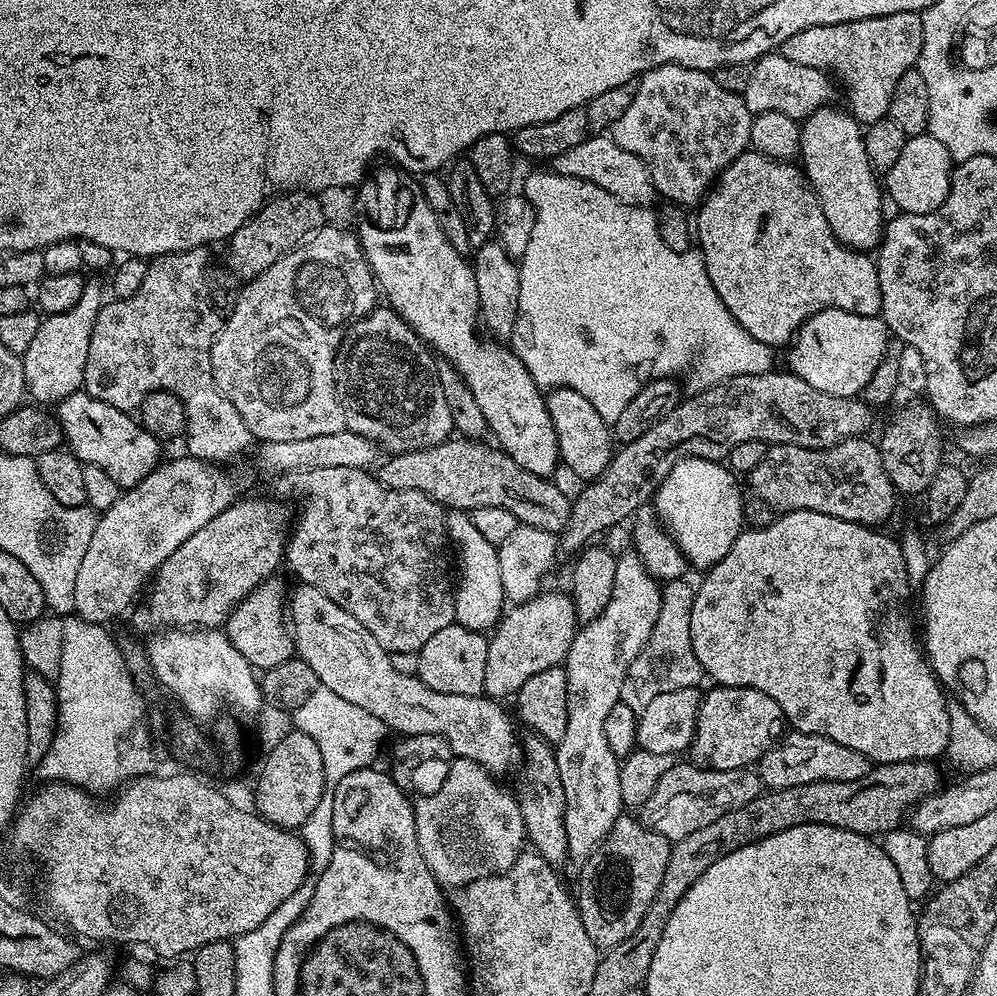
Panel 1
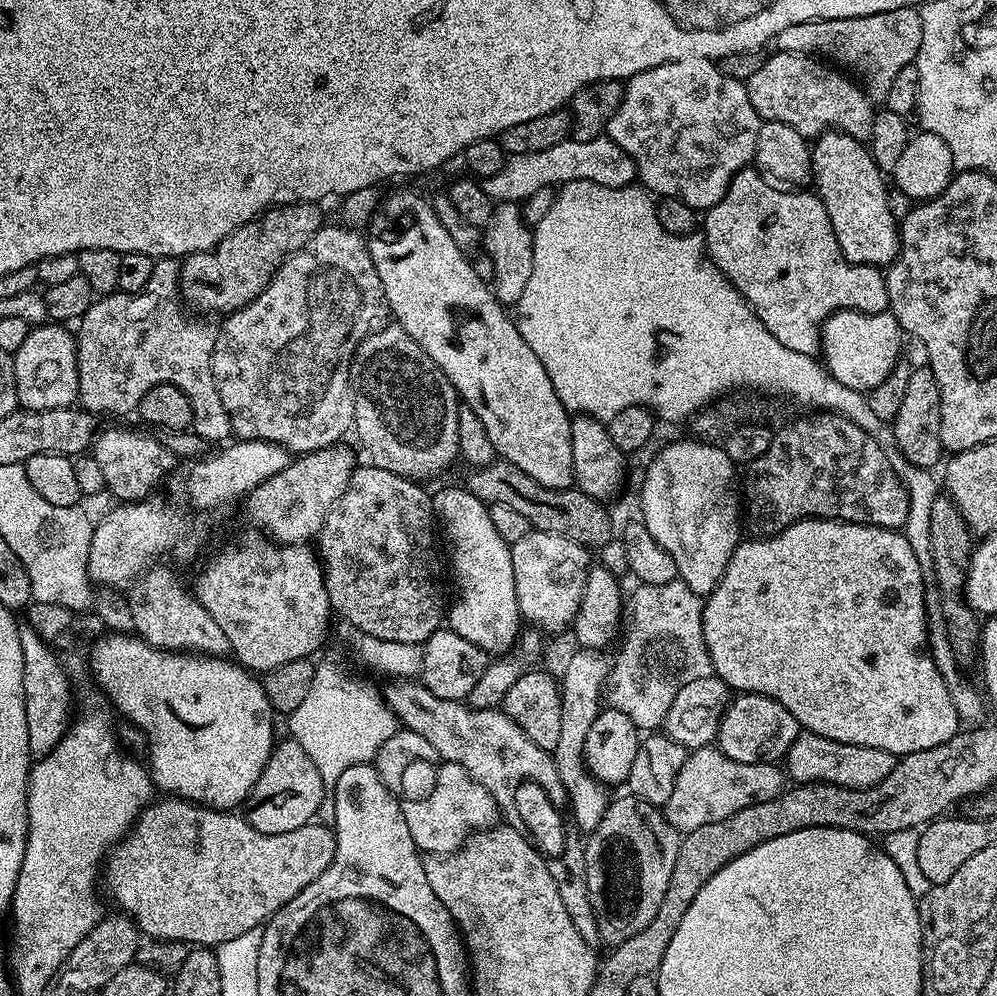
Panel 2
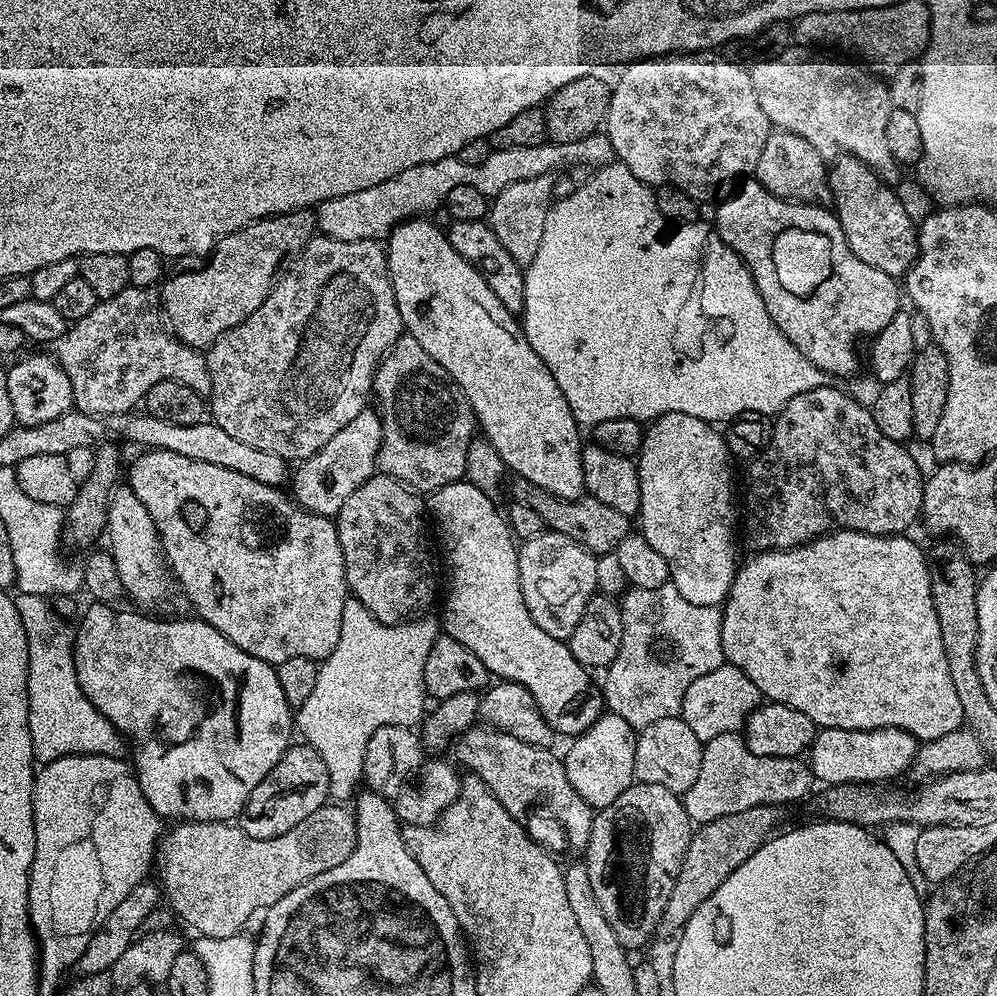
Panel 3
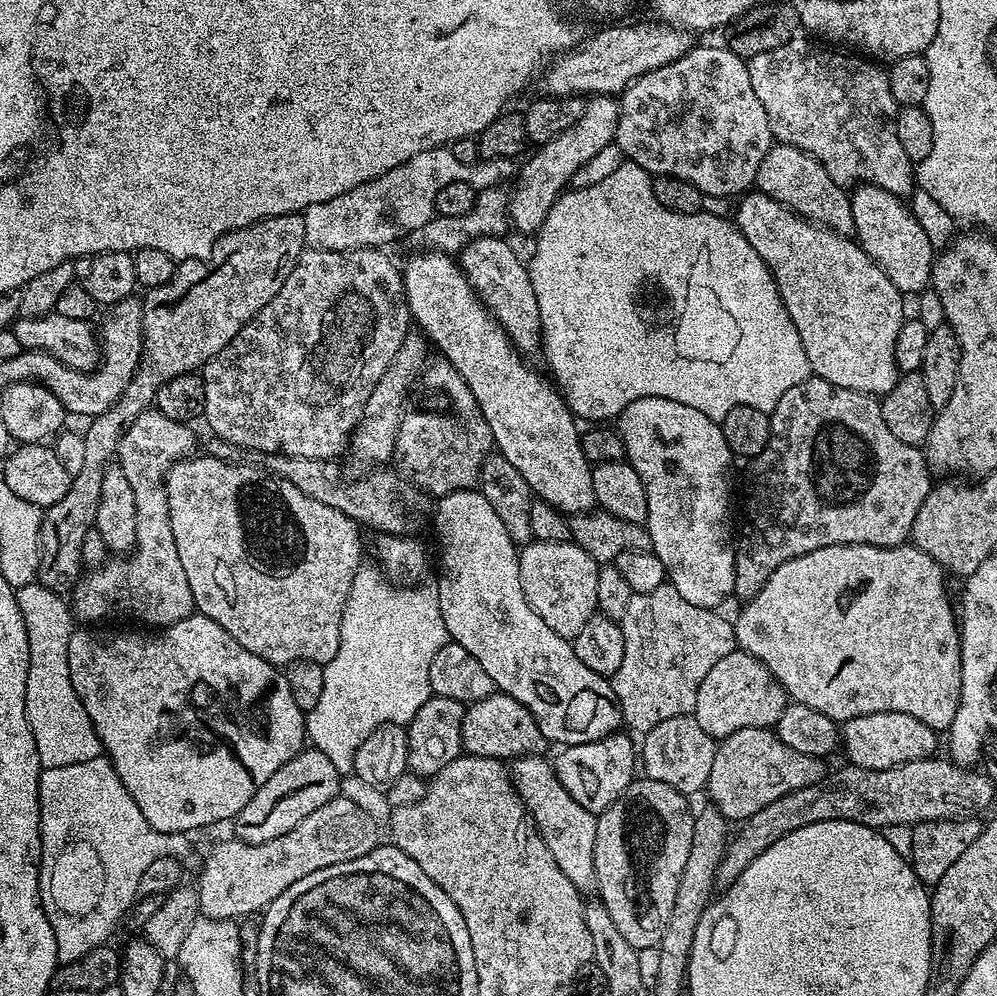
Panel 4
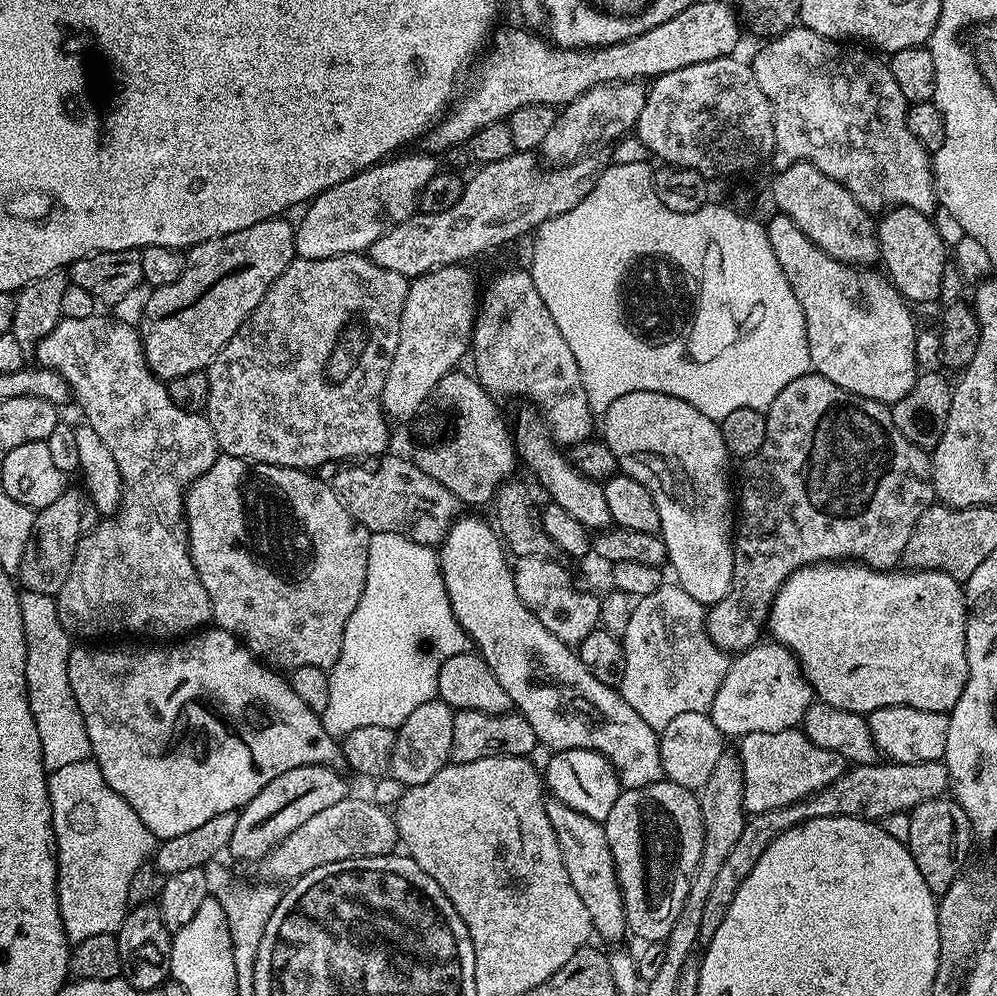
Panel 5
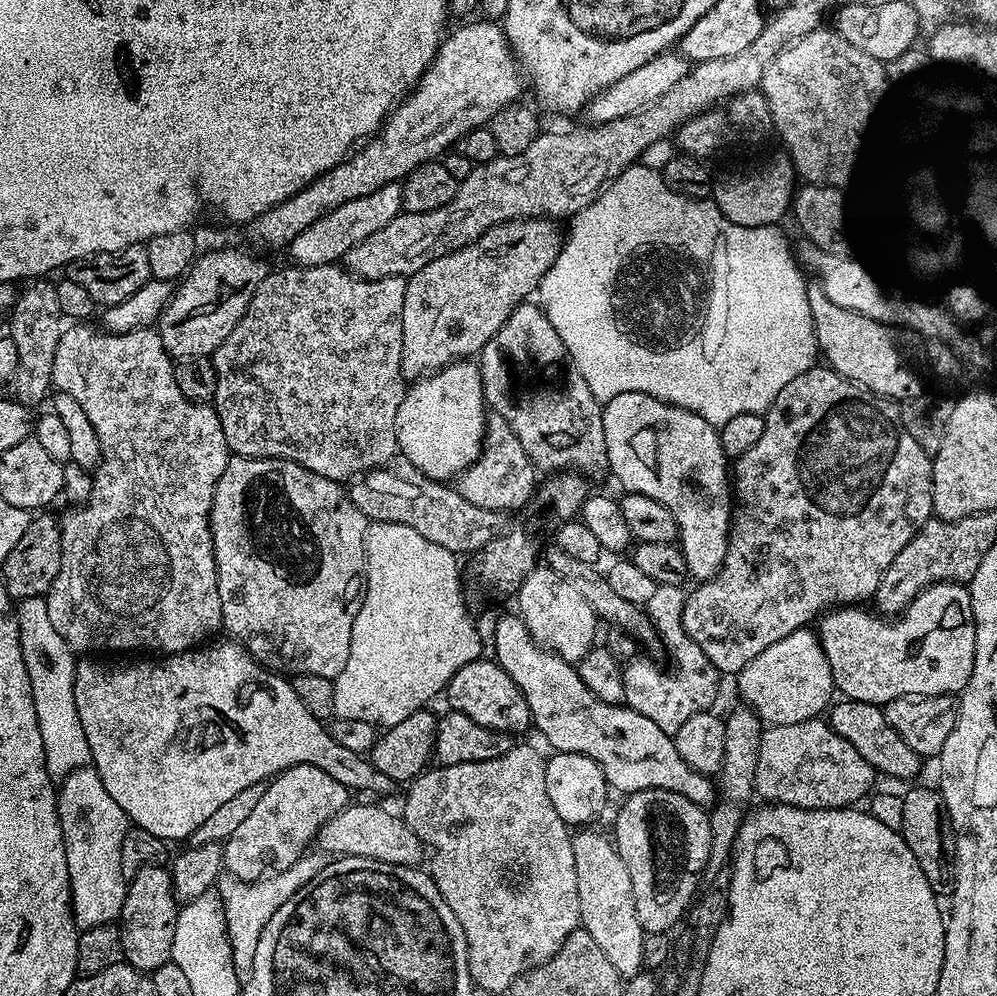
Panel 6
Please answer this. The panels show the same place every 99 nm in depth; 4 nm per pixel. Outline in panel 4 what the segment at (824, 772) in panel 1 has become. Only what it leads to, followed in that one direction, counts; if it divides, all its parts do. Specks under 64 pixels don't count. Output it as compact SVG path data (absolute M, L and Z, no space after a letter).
M862 714L858 718L843 721L842 752L844 748L845 754L848 755L847 763L853 768L890 770L894 766L935 757L936 736L937 729L926 726L926 722L918 722L918 718L910 718L910 714Z

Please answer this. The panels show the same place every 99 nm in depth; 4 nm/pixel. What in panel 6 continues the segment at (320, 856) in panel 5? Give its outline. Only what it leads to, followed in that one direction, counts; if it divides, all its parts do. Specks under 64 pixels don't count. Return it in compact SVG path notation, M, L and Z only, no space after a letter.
M349 803L338 814L331 816L320 828L315 843L333 858L341 856L361 856L378 862L390 862L394 866L415 868L422 860L422 845L414 830L399 815L375 808L372 804Z

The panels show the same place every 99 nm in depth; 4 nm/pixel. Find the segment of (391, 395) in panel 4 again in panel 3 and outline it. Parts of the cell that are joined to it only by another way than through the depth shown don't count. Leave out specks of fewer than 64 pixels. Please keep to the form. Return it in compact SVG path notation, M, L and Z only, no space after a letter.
M366 406L352 419L347 426L342 426L322 450L310 458L299 461L290 476L290 495L301 508L319 516L334 518L342 510L346 498L358 490L370 477L377 475L378 457L382 446L384 423L380 420L379 411Z

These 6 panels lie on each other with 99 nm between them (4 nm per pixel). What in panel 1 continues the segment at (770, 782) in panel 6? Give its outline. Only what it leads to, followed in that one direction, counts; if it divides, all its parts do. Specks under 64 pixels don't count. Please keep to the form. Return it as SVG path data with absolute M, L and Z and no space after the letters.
M673 763L672 768L662 774L662 782L654 786L654 794L650 794L642 809L647 827L670 842L686 838L686 834L694 834L694 830L702 830L702 826L710 826L710 822L730 810L738 810L738 806L746 806L746 802L754 802L762 791L759 771L751 767L718 770L692 764Z

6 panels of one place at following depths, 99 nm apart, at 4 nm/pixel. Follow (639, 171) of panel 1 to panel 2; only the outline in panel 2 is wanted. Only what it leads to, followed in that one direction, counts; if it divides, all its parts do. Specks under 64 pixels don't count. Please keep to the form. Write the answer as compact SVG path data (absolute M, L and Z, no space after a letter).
M603 135L590 142L578 142L569 138L558 142L558 146L550 146L550 150L508 156L502 171L497 176L487 177L483 185L493 201L523 202L537 190L559 189L560 185L569 184L575 180L598 182L598 186L626 188L636 179L636 167L630 154L626 154L622 146L618 146L608 139L607 135Z

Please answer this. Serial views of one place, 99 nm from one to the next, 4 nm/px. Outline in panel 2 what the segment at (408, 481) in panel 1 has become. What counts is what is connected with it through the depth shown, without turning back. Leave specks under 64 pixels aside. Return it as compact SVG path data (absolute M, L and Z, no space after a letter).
M497 458L484 468L478 468L467 473L466 487L485 504L498 502L510 506L513 510L520 511L537 532L562 534L574 542L583 544L589 550L599 549L601 545L613 539L614 533L611 526L609 509L603 503L590 498L579 488L547 488L542 482L534 482L530 474L522 474L518 466L509 460Z

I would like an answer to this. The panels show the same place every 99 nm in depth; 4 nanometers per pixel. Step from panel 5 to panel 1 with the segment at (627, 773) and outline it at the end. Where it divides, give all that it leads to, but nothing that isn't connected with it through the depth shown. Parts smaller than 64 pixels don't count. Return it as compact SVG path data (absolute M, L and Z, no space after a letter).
M452 510L447 513L446 536L450 541L451 547L452 544L456 547L456 556L454 552L455 563L456 560L460 563L460 576L458 572L458 583L454 588L456 594L455 623L475 632L484 632L491 629L499 621L506 608L506 597L502 590L502 574L498 570L497 545L486 542L486 537L478 531L478 526L474 526L471 515L464 510Z

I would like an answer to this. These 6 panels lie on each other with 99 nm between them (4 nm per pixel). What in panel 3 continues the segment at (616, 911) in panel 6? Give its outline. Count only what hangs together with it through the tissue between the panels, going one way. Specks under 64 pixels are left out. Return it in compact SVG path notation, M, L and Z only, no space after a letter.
M473 726L455 741L455 752L457 758L469 768L467 771L488 785L498 802L508 808L511 816L519 817L520 812L526 811L531 804L544 804L545 810L560 823L569 846L587 849L594 810L582 798L582 794L570 786L564 761L559 755L555 756L552 748L522 742L522 738L497 732L495 728Z

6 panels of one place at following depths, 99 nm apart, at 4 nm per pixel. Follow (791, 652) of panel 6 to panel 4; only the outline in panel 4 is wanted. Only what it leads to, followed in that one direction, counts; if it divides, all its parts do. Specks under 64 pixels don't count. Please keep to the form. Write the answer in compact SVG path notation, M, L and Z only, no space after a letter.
M735 650L711 667L698 688L694 711L698 726L713 738L723 738L747 728L772 728L782 718L790 697L770 670L749 652Z

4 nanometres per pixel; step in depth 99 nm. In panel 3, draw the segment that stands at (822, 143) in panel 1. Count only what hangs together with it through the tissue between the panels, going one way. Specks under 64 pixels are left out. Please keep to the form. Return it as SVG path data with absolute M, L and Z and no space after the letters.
M841 155L831 165L828 174L828 185L832 188L832 199L836 217L840 219L842 234L846 234L846 242L850 250L866 266L874 266L874 270L882 270L882 274L903 277L912 269L920 247L916 241L917 225L912 224L912 216L904 209L896 192L885 181L881 180L871 168L858 158Z

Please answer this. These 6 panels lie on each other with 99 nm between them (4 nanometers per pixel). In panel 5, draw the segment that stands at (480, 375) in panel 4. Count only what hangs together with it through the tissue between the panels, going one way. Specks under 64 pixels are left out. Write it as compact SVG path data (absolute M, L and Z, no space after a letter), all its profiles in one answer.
M520 416L514 420L514 439L519 459L536 475L536 480L548 491L547 499L553 504L562 506L573 518L578 518L582 526L589 530L604 530L612 524L610 509L606 502L606 494L601 481L591 480L576 469L575 463L567 455L564 456L554 443L547 427L539 419L527 420Z

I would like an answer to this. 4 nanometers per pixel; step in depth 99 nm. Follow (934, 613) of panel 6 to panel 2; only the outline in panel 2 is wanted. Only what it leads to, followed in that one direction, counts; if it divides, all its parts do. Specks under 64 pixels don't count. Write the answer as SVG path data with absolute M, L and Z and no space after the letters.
M813 518L791 524L777 536L745 539L734 550L716 589L709 592L703 601L702 630L706 650L712 659L713 673L737 693L753 692L759 696L774 698L779 704L786 706L790 714L794 714L803 731L813 732L822 738L834 738L834 742L874 746L874 750L886 750L897 758L909 756L918 750L930 750L930 746L942 746L942 742L950 742L950 738L961 731L962 723L951 700L950 690L928 652L925 587L918 560L910 548L910 542L900 530L876 528L872 524L851 524L845 520Z

